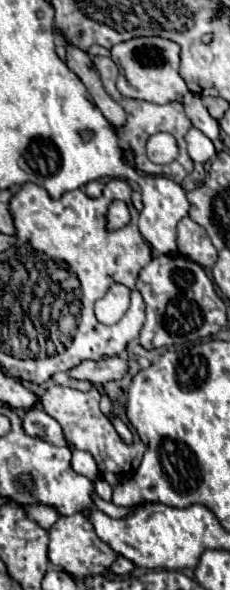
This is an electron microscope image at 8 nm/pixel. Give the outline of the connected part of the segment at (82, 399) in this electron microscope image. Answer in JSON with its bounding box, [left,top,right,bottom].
[40,385,146,480]

